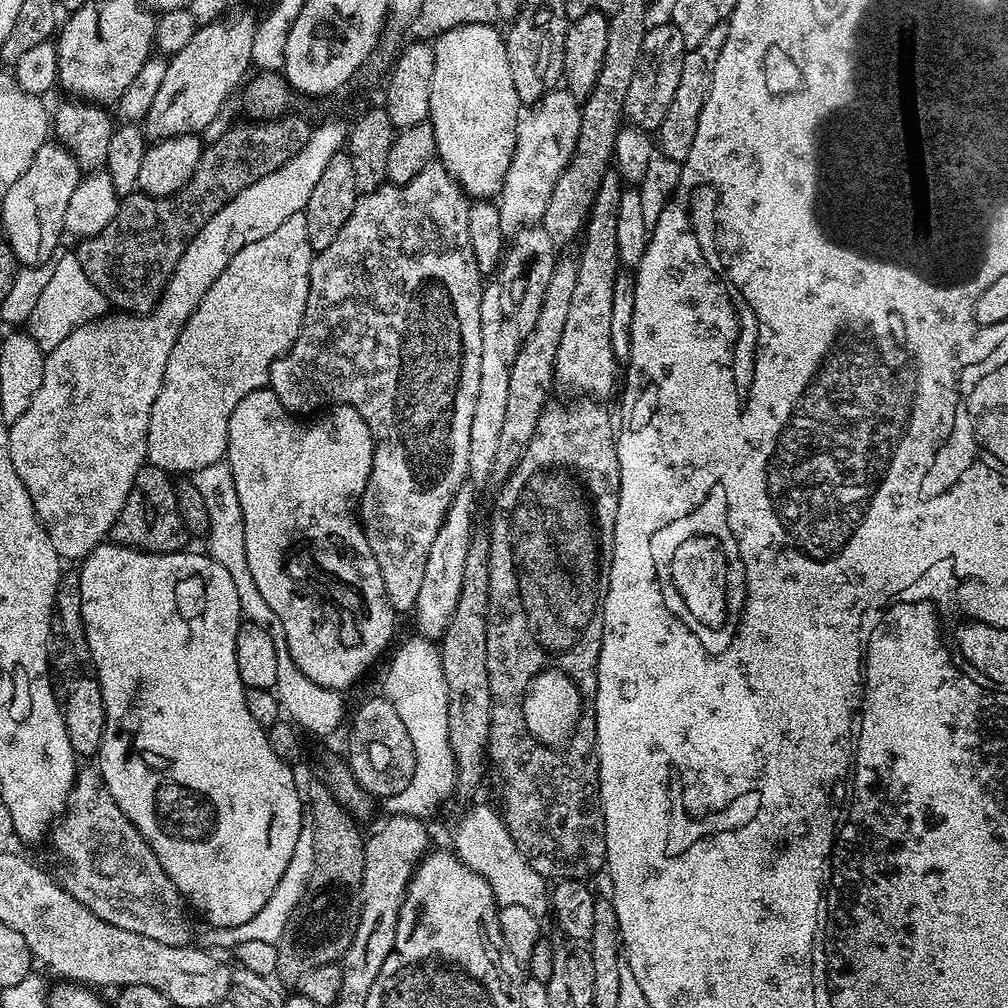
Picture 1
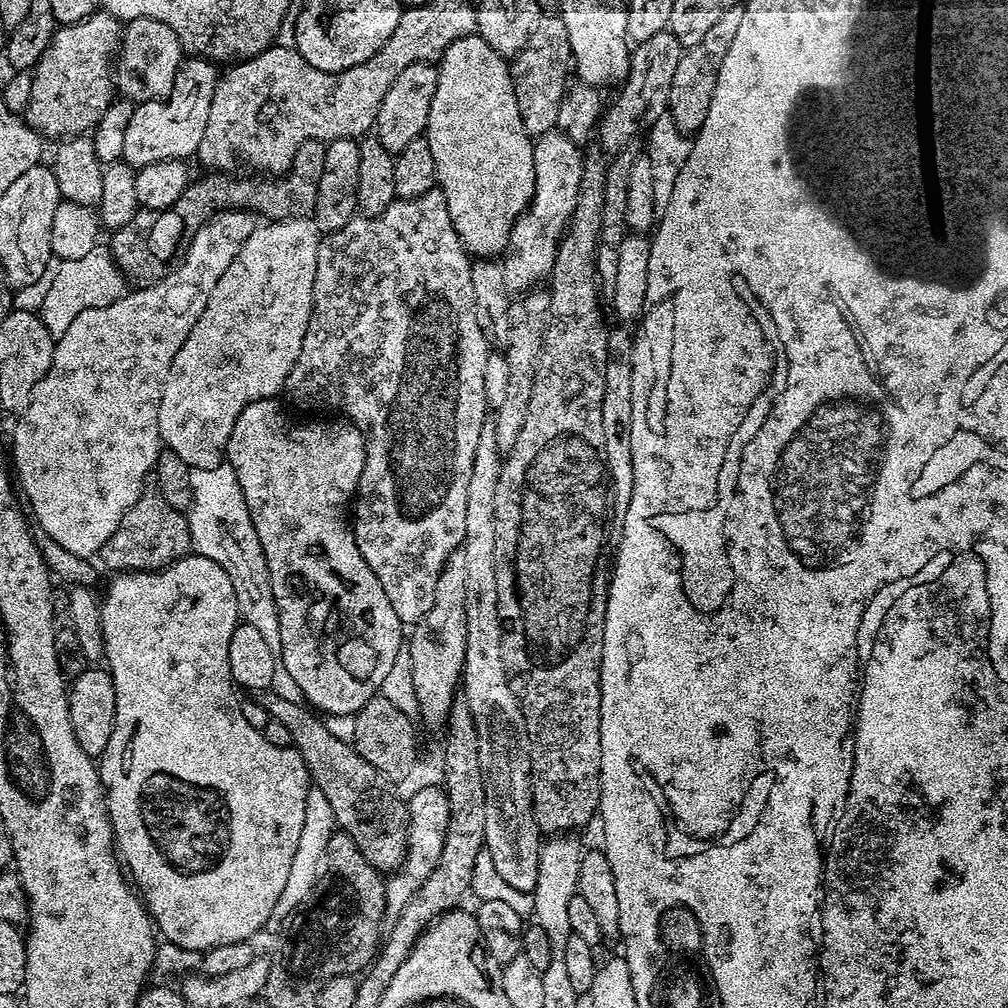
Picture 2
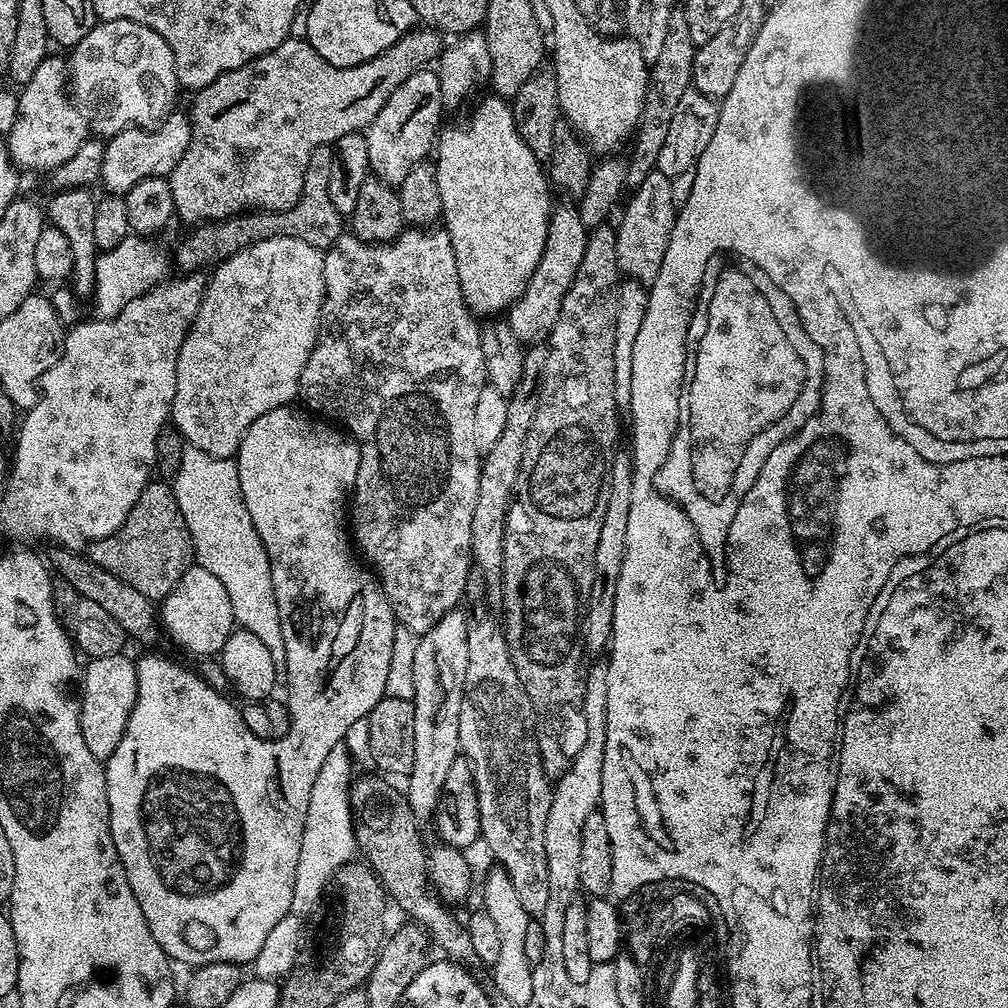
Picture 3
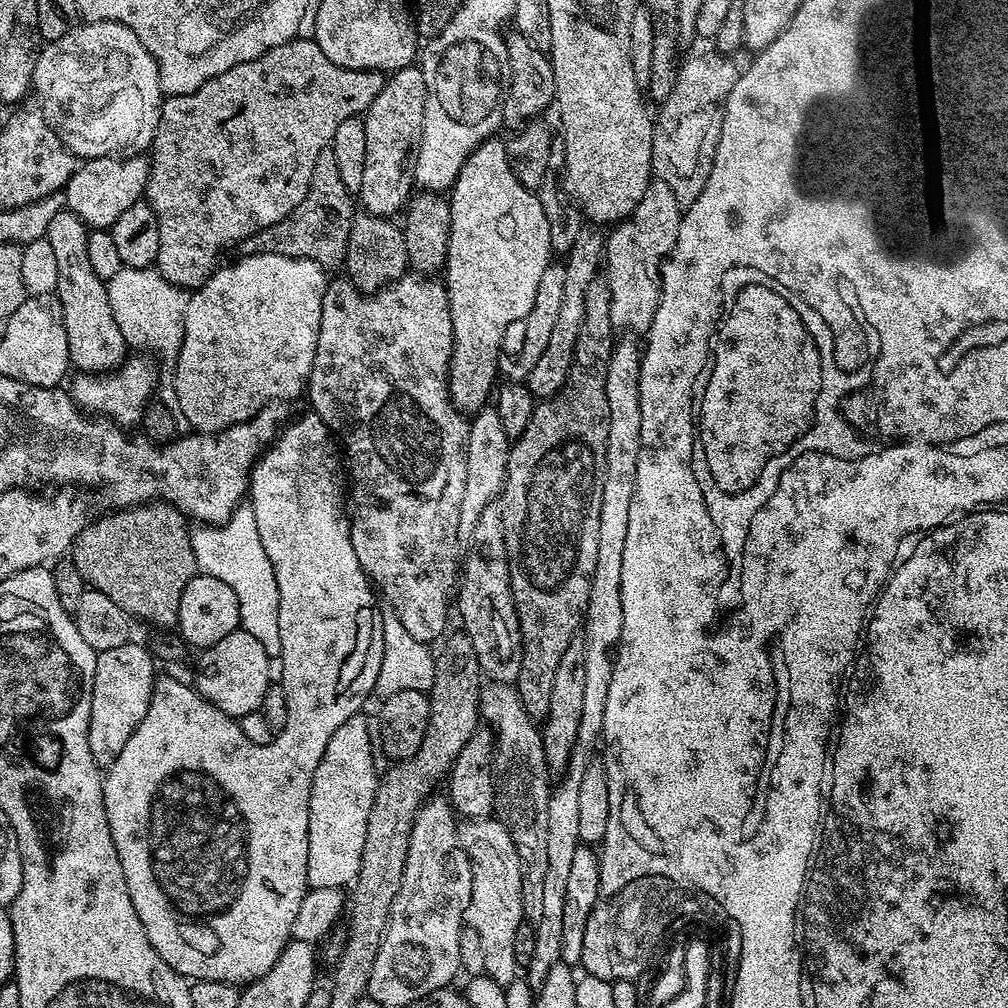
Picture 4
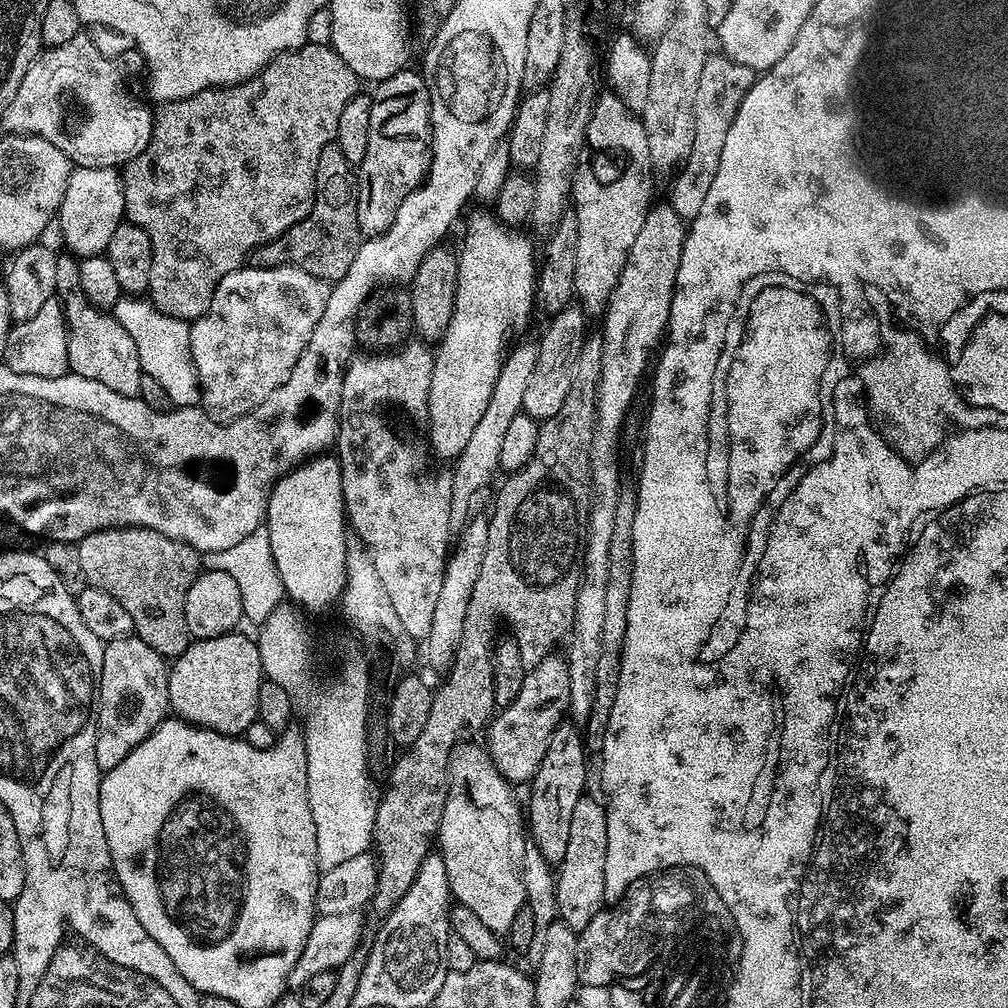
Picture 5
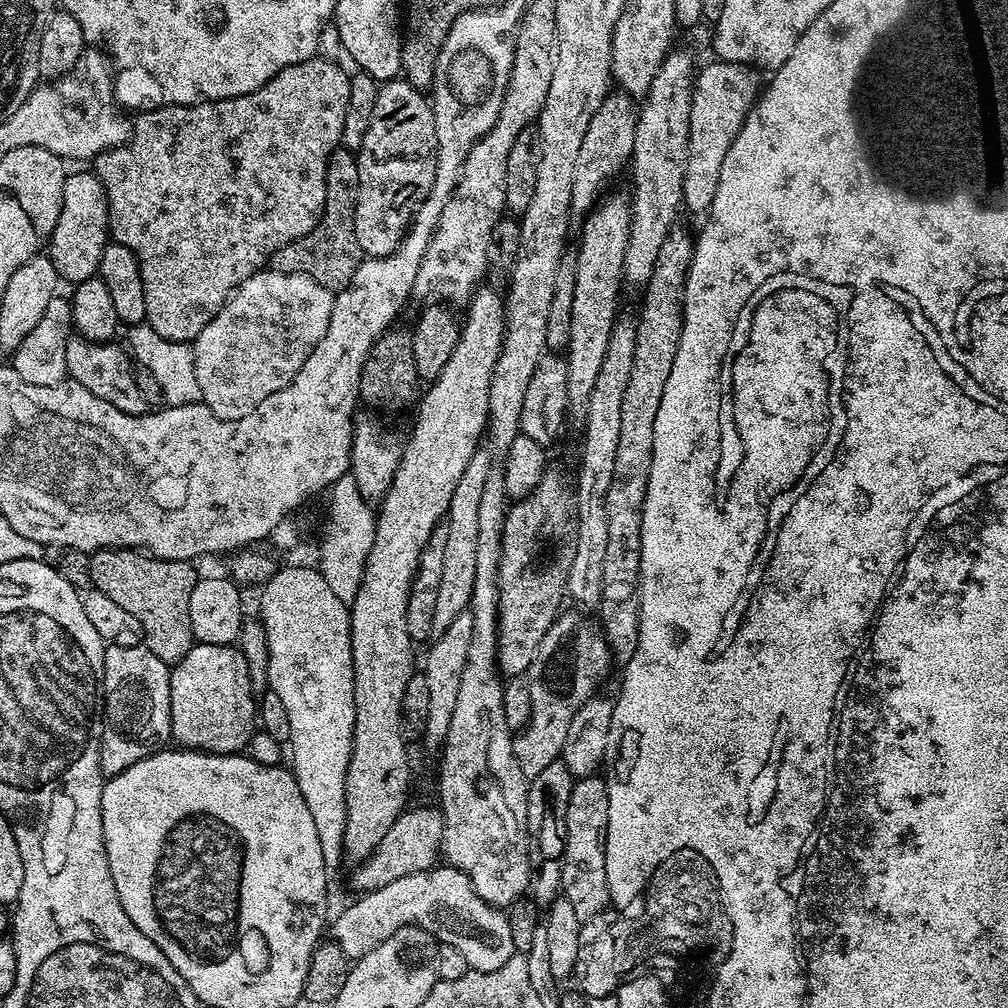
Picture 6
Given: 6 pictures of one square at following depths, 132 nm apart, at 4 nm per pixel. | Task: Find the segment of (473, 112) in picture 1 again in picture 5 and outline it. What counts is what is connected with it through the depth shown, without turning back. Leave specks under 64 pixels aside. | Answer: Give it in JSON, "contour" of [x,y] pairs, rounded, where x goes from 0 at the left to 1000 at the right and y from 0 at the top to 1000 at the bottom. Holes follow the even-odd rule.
{"contour":[[[472,210],[464,218],[464,223],[460,226],[460,239],[454,245],[454,280],[452,281],[452,291],[450,292],[450,312],[446,315],[446,323],[441,327],[440,332],[435,338],[435,344],[432,346],[429,355],[429,370],[427,371],[427,395],[425,396],[425,435],[427,444],[430,449],[437,452],[445,452],[451,454],[456,451],[458,446],[462,446],[462,438],[466,436],[466,431],[470,423],[474,423],[474,418],[478,415],[478,410],[482,408],[482,403],[486,399],[486,391],[490,391],[490,379],[494,379],[496,363],[500,359],[502,344],[500,345],[500,336],[504,333],[504,328],[508,324],[520,325],[524,321],[524,312],[530,308],[530,295],[532,293],[532,271],[534,269],[534,250],[528,247],[528,238],[524,234],[516,231],[515,225],[500,222],[496,215],[484,210]]]}

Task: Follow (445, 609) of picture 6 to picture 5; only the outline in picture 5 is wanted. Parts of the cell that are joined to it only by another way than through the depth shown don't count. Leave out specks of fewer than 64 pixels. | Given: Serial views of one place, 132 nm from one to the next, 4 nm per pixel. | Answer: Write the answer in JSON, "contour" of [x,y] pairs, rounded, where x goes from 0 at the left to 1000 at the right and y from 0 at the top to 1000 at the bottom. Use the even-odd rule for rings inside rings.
{"contour":[[[531,340],[516,341],[512,346],[505,348],[496,363],[494,379],[490,379],[490,391],[486,391],[486,399],[474,423],[466,431],[462,438],[462,446],[451,453],[452,465],[446,468],[448,474],[448,497],[446,498],[446,518],[449,522],[458,522],[463,519],[469,507],[468,499],[472,491],[487,476],[488,470],[496,464],[498,450],[498,435],[502,431],[505,420],[518,409],[518,395],[522,391],[522,382],[526,380],[526,371],[530,371],[532,351],[534,345]],[[465,507],[465,508],[464,508]]]}

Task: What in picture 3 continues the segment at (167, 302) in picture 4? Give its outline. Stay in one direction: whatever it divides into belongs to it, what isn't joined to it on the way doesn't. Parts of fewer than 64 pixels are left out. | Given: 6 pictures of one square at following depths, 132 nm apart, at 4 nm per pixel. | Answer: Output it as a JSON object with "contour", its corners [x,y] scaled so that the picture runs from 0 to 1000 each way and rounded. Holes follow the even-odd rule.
{"contour":[[[128,232],[117,244],[98,251],[94,262],[94,288],[91,300],[100,316],[108,317],[121,310],[126,301],[140,295],[168,275],[169,260],[166,252],[150,237]]]}

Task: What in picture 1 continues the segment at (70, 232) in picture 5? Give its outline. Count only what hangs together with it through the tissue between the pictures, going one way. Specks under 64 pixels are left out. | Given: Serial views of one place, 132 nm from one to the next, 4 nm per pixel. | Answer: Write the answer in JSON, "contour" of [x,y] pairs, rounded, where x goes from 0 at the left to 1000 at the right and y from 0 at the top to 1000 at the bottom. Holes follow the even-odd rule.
{"contour":[[[230,10],[219,19],[199,23],[188,42],[181,50],[170,53],[161,85],[141,121],[148,140],[201,132],[201,127],[208,126],[221,109],[226,94],[239,86],[250,63],[249,51],[256,23],[254,16],[242,11]]]}

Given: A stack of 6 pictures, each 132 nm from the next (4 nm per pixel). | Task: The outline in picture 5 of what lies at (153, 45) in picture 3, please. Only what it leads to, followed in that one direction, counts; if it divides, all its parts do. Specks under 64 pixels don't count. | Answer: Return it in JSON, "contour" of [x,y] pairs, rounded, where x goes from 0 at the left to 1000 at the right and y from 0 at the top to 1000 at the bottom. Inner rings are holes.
{"contour":[[[80,34],[69,38],[69,42],[62,42],[53,48],[44,48],[40,55],[32,61],[30,69],[26,69],[26,74],[22,77],[22,85],[18,85],[18,94],[14,96],[14,101],[10,101],[10,105],[6,109],[6,113],[2,117],[4,123],[3,130],[8,133],[23,133],[25,135],[41,135],[46,137],[46,141],[50,141],[54,145],[58,145],[58,149],[62,149],[62,153],[65,153],[72,164],[77,167],[113,167],[118,168],[120,165],[128,163],[133,157],[137,157],[145,149],[145,145],[151,139],[151,116],[152,108],[146,107],[137,96],[131,92],[131,87],[127,84],[127,79],[123,76],[123,71],[111,60],[106,60],[99,53],[99,48],[90,40],[86,34]]]}

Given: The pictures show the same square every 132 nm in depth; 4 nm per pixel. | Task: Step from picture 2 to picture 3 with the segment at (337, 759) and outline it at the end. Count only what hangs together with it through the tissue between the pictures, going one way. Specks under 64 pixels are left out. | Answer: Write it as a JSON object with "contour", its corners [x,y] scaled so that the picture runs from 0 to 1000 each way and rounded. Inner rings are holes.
{"contour":[[[367,768],[359,771],[356,769],[352,771],[347,784],[349,805],[353,811],[351,816],[353,819],[354,842],[358,845],[359,849],[360,847],[363,849],[361,850],[362,854],[376,871],[384,890],[388,894],[390,892],[394,899],[406,908],[404,910],[408,914],[423,922],[428,936],[432,939],[433,938],[437,938],[439,949],[465,962],[475,961],[477,954],[474,946],[471,945],[470,938],[467,938],[463,918],[458,913],[455,914],[450,908],[443,907],[441,903],[443,900],[436,890],[430,889],[430,891],[427,891],[425,887],[425,881],[427,885],[427,870],[425,868],[424,844],[422,841],[419,841],[419,835],[415,825],[417,817],[410,805],[407,804],[404,789],[398,783],[396,785],[391,782],[387,778],[389,776],[386,773],[375,768],[372,769]]]}

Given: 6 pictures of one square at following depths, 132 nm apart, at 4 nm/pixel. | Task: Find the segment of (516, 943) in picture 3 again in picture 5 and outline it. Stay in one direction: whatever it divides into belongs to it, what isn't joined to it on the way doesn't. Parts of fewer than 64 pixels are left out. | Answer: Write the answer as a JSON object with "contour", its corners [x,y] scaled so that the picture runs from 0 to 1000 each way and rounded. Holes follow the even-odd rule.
{"contour":[[[456,749],[448,752],[442,804],[438,804],[435,826],[435,844],[442,855],[444,883],[451,896],[466,903],[482,924],[503,927],[510,907],[522,897],[520,868],[516,866],[522,840],[518,806],[508,795],[505,775],[497,770],[487,753],[471,754]]]}

